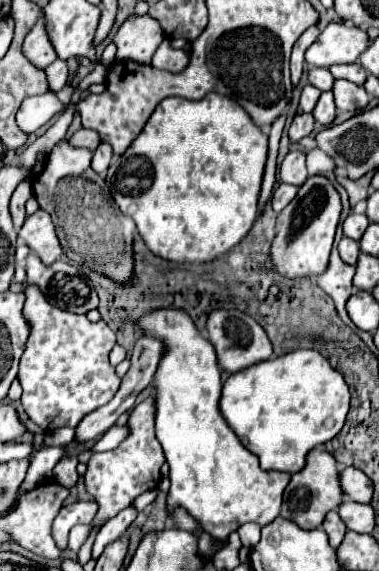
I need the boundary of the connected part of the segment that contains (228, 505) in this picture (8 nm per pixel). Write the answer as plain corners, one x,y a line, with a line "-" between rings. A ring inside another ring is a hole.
182,308
152,310
152,314
144,314
144,318
136,322
136,330
142,330
144,336
160,338
164,344
160,366
152,378
152,396
156,408
156,438
160,440
170,464
172,486
168,494
168,510
174,506
184,506
204,526
204,530
220,540
226,540
232,530
238,530
238,526
246,522
256,522
260,526
272,522
272,518
280,514
282,492
290,482
290,474
278,470
262,470
256,454
238,442
236,434
218,412
222,382
214,346
204,336
200,336
194,320

